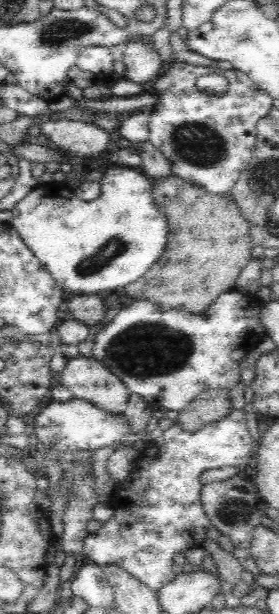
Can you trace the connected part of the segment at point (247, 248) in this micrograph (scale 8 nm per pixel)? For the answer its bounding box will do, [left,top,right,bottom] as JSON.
[123,173,253,312]

